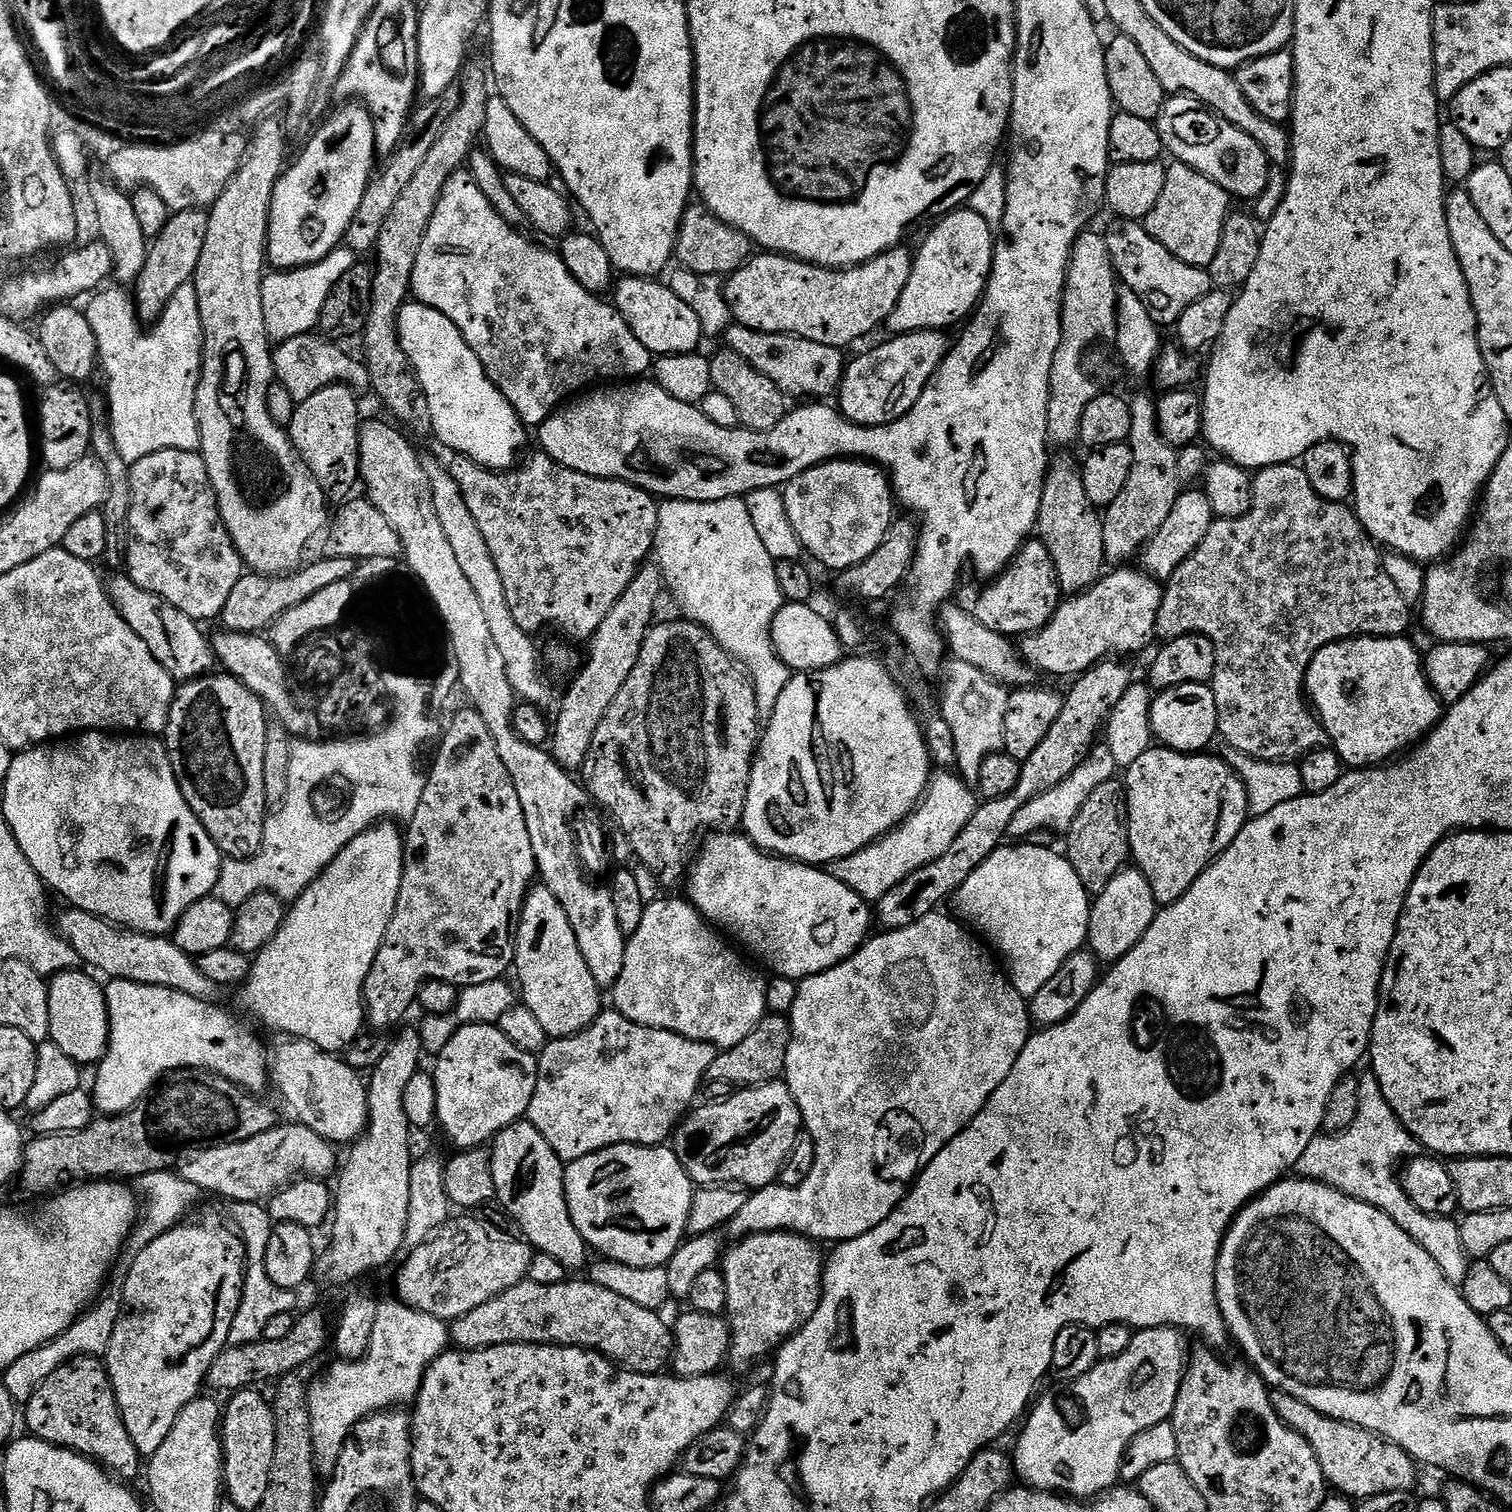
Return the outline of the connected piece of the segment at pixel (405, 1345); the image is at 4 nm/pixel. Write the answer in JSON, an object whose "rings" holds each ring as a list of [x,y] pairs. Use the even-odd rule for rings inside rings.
{"rings":[[[399,1302],[381,1303],[377,1310],[373,1337],[370,1338],[369,1350],[363,1359],[336,1362],[336,1365],[321,1380],[308,1384],[308,1405],[310,1406],[310,1422],[312,1437],[316,1451],[316,1463],[319,1471],[331,1474],[336,1469],[338,1458],[342,1454],[342,1446],[352,1433],[352,1428],[368,1416],[376,1412],[391,1409],[399,1400],[415,1401],[423,1386],[428,1367],[443,1355],[450,1344],[450,1328],[445,1321],[434,1318],[425,1312],[419,1312]]]}

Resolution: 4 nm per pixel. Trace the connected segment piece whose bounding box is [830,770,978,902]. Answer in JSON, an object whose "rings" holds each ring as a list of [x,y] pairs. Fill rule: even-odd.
{"rings":[[[933,771],[927,793],[916,809],[873,844],[849,856],[833,859],[831,874],[838,878],[838,882],[846,882],[846,886],[850,886],[850,890],[863,900],[879,902],[894,890],[894,886],[898,886],[898,882],[914,874],[914,870],[933,864],[946,854],[946,850],[950,850],[950,846],[954,846],[954,838],[958,838],[958,834],[962,834],[962,826],[970,822],[977,803],[977,793],[955,771]]]}

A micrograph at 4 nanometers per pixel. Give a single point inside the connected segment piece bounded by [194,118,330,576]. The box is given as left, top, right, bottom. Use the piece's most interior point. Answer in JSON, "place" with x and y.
{"place":[272,506]}

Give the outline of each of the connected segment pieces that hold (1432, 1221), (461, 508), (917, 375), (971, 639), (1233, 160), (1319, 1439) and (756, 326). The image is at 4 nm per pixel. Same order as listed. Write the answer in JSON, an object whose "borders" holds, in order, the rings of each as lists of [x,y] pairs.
{"borders":[[[[1364,1074],[1360,1076],[1358,1090],[1358,1118],[1350,1122],[1345,1132],[1315,1136],[1310,1146],[1306,1146],[1306,1154],[1298,1158],[1294,1172],[1297,1177],[1328,1184],[1394,1218],[1394,1222],[1398,1222],[1398,1226],[1402,1226],[1402,1230],[1406,1230],[1406,1234],[1410,1234],[1410,1238],[1414,1238],[1414,1242],[1418,1242],[1422,1250],[1438,1262],[1438,1270],[1446,1274],[1450,1283],[1459,1286],[1466,1278],[1470,1263],[1462,1246],[1459,1223],[1447,1216],[1431,1216],[1416,1211],[1414,1202],[1406,1198],[1406,1190],[1402,1190],[1397,1179],[1398,1165],[1413,1151],[1411,1148],[1414,1148],[1413,1138],[1394,1114],[1390,1102],[1386,1102],[1378,1078]]],[[[432,456],[423,457],[426,478],[430,478],[430,494],[434,502],[434,514],[438,514],[438,523],[450,541],[450,547],[458,561],[462,574],[470,582],[474,594],[478,594],[478,603],[490,625],[490,635],[498,650],[502,650],[502,658],[506,658],[506,674],[510,678],[510,686],[516,691],[521,701],[543,705],[548,696],[548,684],[540,680],[540,660],[536,657],[536,648],[532,645],[533,637],[514,622],[514,614],[510,614],[510,602],[506,602],[506,590],[502,587],[502,576],[498,574],[498,566],[494,566],[494,557],[490,555],[490,546],[486,546],[486,537],[474,522],[474,514],[466,507],[466,498],[462,498],[462,490],[458,490],[458,482],[454,482],[451,471],[444,468]]],[[[940,330],[906,332],[893,335],[892,340],[864,352],[849,363],[840,382],[838,410],[846,419],[867,428],[882,426],[902,418],[918,402],[924,387],[948,357],[950,340]]],[[[949,602],[938,613],[947,651],[955,659],[970,662],[970,666],[978,666],[978,670],[982,670],[990,679],[996,680],[1000,684],[1005,686],[1031,685],[1033,683],[1032,676],[1034,677],[1033,669],[1025,664],[1017,645],[1000,632],[982,626],[982,622],[978,622],[975,612],[967,607],[964,608],[959,608],[956,602]]],[[[1169,95],[1154,123],[1167,155],[1172,155],[1173,161],[1190,166],[1198,170],[1198,174],[1218,182],[1218,186],[1237,201],[1255,202],[1266,188],[1270,161],[1262,146],[1258,146],[1250,134],[1238,130],[1238,126],[1207,108],[1202,101],[1193,96]]],[[[1273,1391],[1272,1405],[1286,1427],[1306,1438],[1322,1466],[1325,1481],[1331,1487],[1333,1484],[1337,1493],[1361,1501],[1378,1494],[1412,1492],[1415,1489],[1417,1461],[1393,1440],[1385,1440],[1376,1432],[1330,1418],[1285,1392]]],[[[904,246],[892,248],[853,268],[819,268],[817,264],[795,260],[792,256],[756,254],[727,277],[724,297],[728,299],[733,321],[750,330],[801,336],[810,338],[810,342],[822,342],[822,346],[844,350],[847,344],[870,335],[879,324],[880,327],[887,325],[894,306],[898,306],[898,298],[902,298],[902,290],[906,290],[906,282],[910,282],[914,256],[906,249]]]]}

